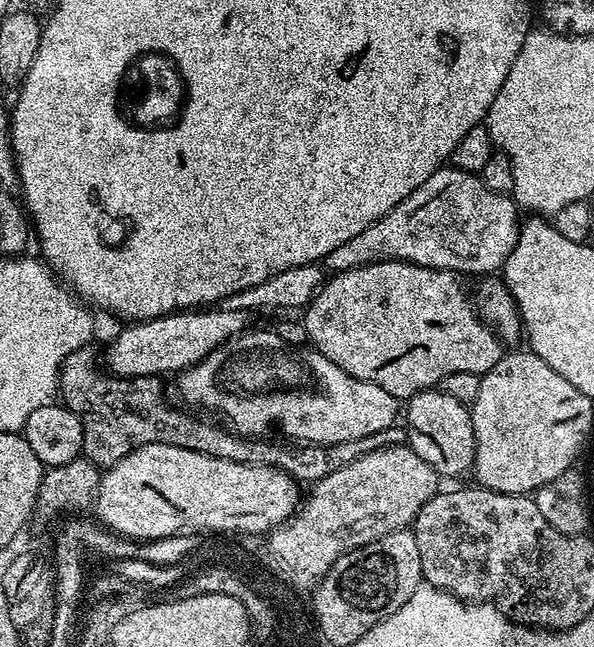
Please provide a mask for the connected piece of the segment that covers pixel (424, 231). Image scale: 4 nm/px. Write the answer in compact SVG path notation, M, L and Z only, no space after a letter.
M451 166L437 168L422 186L414 189L394 210L390 210L380 220L375 220L362 234L342 242L326 254L322 261L325 273L335 274L361 268L367 264L373 264L379 260L405 260L418 266L427 268L442 268L445 272L465 274L470 272L484 276L492 274L494 270L499 271L505 260L508 259L510 251L517 244L520 235L520 217L518 218L518 206L509 195L503 192L490 190L474 172L463 172Z

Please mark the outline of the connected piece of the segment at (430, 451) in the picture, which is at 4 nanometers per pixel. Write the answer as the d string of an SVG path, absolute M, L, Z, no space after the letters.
M429 390L414 394L406 402L406 408L408 408L406 440L410 447L416 451L418 458L422 458L422 462L429 464L437 476L441 478L460 476L463 472L471 473L473 471L476 463L476 439L474 438L474 426L469 405L458 402L458 398L446 394L443 390Z

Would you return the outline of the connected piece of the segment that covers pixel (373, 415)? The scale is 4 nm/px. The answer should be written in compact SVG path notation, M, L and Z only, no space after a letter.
M245 330L240 335L233 336L213 350L205 360L192 368L185 368L179 373L178 380L180 396L189 404L189 409L211 414L213 417L221 416L216 418L223 421L237 436L245 438L272 438L277 432L280 436L289 436L292 439L289 441L292 442L303 442L308 446L327 446L361 440L370 434L384 432L397 423L398 401L386 394L382 386L374 386L374 382L362 382L346 374L346 370L338 370L338 366L334 366L330 358L311 347L288 345L272 330Z

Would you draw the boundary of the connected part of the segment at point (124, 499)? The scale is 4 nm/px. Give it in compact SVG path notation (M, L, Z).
M147 444L141 448L136 448L129 456L124 456L117 464L111 465L100 477L100 488L96 492L94 501L94 509L96 508L95 519L99 521L104 528L116 533L117 536L128 537L134 541L151 541L164 538L164 533L170 533L177 530L196 529L196 528L240 528L242 529L242 514L238 514L238 510L246 510L246 529L263 530L268 529L269 525L279 528L281 524L285 524L292 517L293 512L300 507L302 503L302 492L300 496L301 485L292 477L288 476L282 470L271 468L265 464L243 464L242 462L234 462L226 458L214 458L210 454L202 454L195 452L189 448L182 446L174 446L173 444Z

